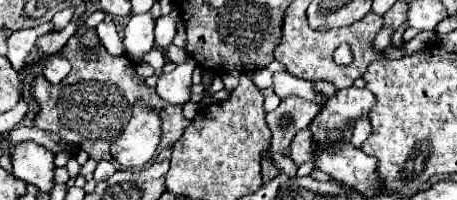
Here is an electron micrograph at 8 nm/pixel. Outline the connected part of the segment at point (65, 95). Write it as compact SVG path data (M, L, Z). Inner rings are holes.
M81 23L77 33L61 49L61 55L71 61L73 69L59 85L49 83L41 75L31 81L31 97L33 97L33 105L37 107L33 127L49 131L49 133L57 133L67 145L89 153L89 157L95 161L103 161L103 159L111 161L113 157L109 147L121 135L125 123L129 123L133 105L141 99L141 101L147 101L147 105L151 105L153 109L157 109L161 117L161 143L157 147L156 155L161 149L173 147L175 141L181 137L183 129L189 125L189 121L183 115L183 107L171 105L159 99L153 87L143 85L143 79L139 85L135 63L131 63L127 55L115 57L115 55L109 55L105 47L99 47L97 59L87 59L83 45L77 43L77 37L97 37L97 31L85 29L85 25Z

